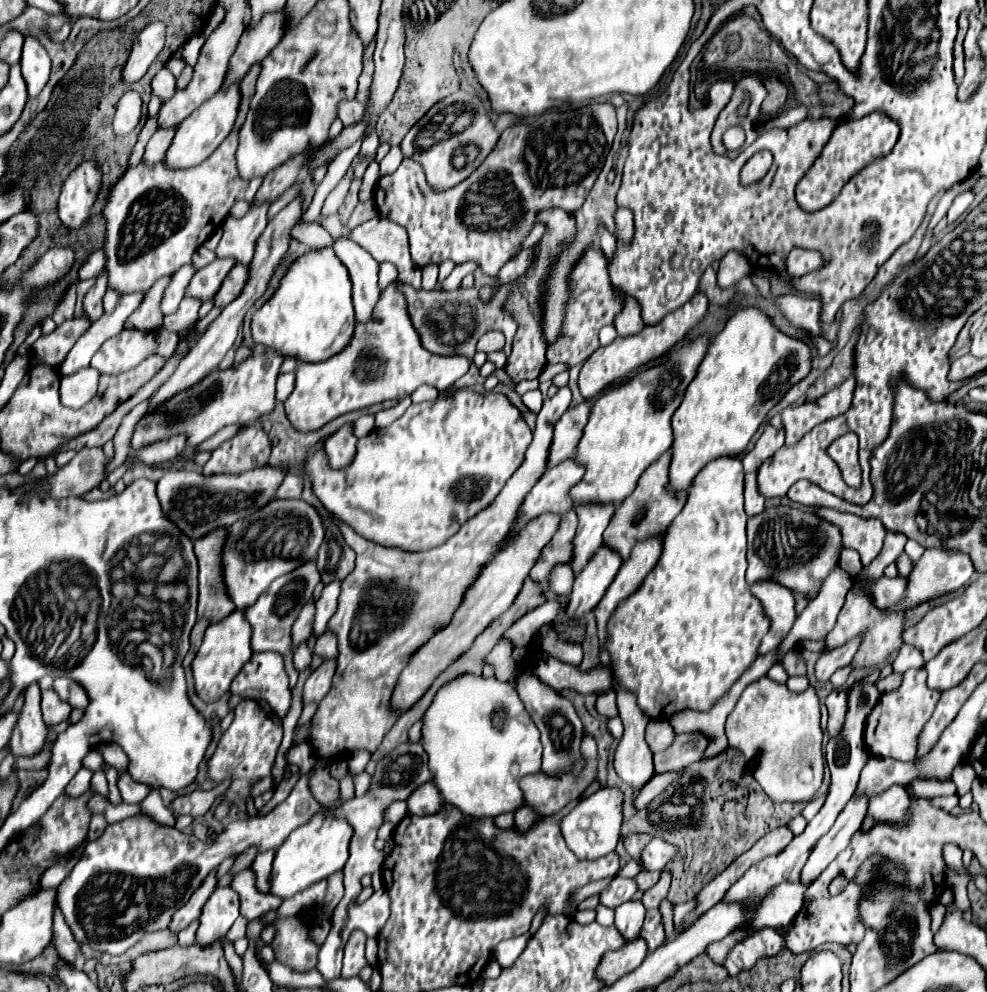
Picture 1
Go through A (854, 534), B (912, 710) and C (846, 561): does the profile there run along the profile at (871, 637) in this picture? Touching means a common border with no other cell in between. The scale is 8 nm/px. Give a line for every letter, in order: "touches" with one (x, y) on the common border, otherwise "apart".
A: touches (879, 551)
B: apart
C: touches (858, 572)

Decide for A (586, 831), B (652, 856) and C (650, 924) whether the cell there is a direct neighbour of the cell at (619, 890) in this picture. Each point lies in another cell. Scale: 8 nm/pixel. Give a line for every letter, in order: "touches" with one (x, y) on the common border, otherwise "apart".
A: apart
B: apart
C: apart

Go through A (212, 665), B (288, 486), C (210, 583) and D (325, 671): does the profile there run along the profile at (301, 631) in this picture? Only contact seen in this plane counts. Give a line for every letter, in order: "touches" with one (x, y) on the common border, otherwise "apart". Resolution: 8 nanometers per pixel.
A: apart
B: apart
C: apart
D: apart

